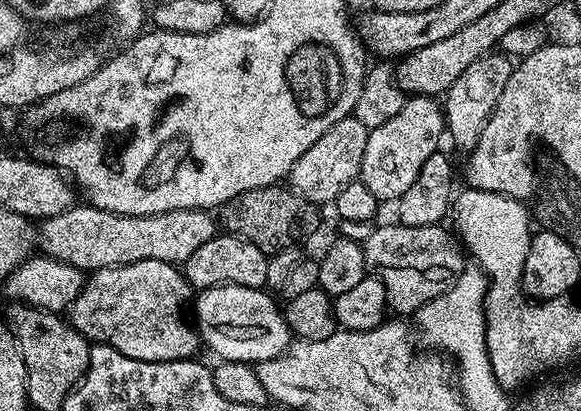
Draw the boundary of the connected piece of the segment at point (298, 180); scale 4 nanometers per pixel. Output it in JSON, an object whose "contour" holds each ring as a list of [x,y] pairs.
{"contour":[[[354,114],[342,118],[342,122],[334,122],[334,126],[330,126],[330,130],[326,130],[326,134],[322,134],[322,138],[318,138],[318,142],[314,142],[314,146],[310,146],[310,150],[306,150],[306,154],[302,154],[289,170],[286,180],[292,191],[309,200],[313,206],[321,206],[327,200],[328,203],[335,201],[342,186],[359,177],[369,131]]]}

